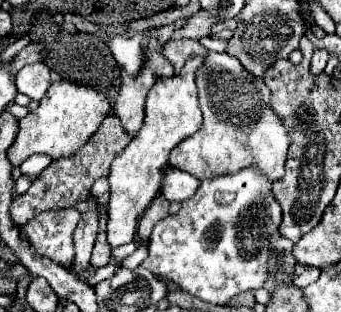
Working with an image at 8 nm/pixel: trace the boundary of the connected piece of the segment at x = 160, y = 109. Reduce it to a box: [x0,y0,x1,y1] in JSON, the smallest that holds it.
[106,58,202,248]

